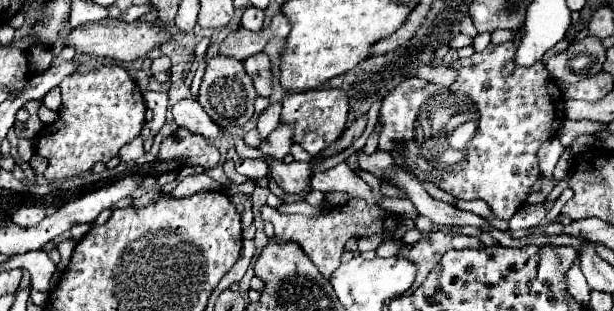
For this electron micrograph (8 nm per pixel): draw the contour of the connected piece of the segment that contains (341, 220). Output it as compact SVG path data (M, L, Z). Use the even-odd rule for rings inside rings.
M351 198L347 204L337 206L333 210L329 210L323 216L317 218L307 218L301 214L281 214L275 208L263 206L261 210L261 218L269 220L275 226L275 240L277 242L295 242L301 246L301 250L311 258L311 262L317 266L317 270L323 274L323 278L329 278L337 268L339 268L339 258L343 254L343 246L349 238L353 238L353 234L357 238L361 236L371 236L373 232L381 234L383 240L389 240L383 234L383 222L387 220L389 212L369 206L365 200L361 198Z

